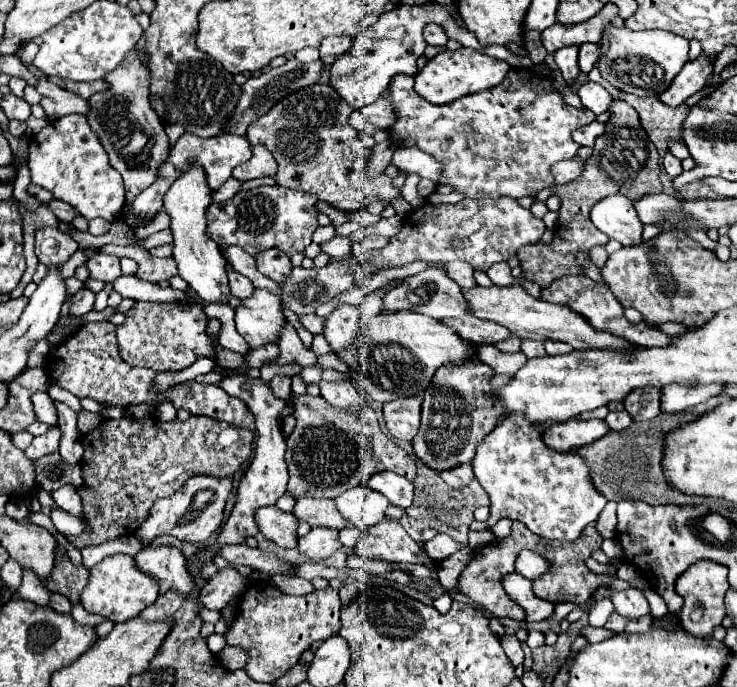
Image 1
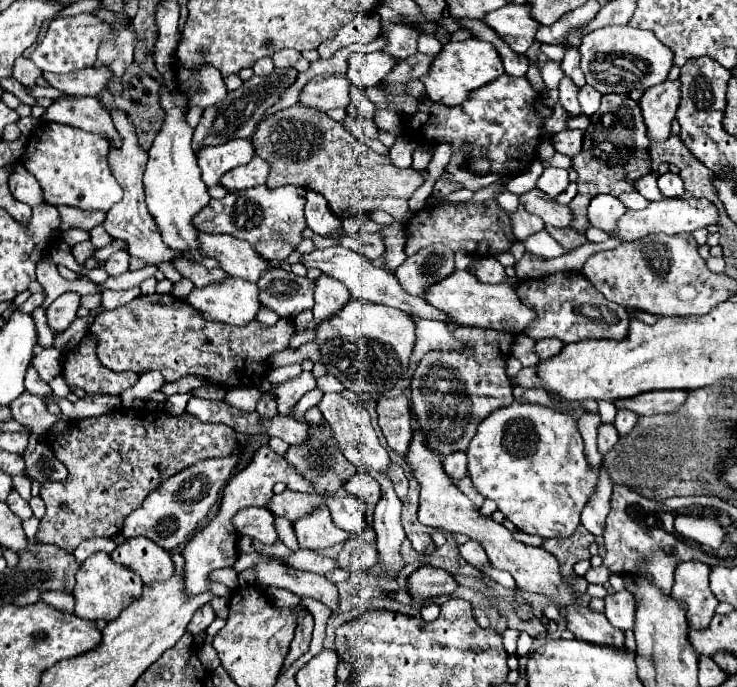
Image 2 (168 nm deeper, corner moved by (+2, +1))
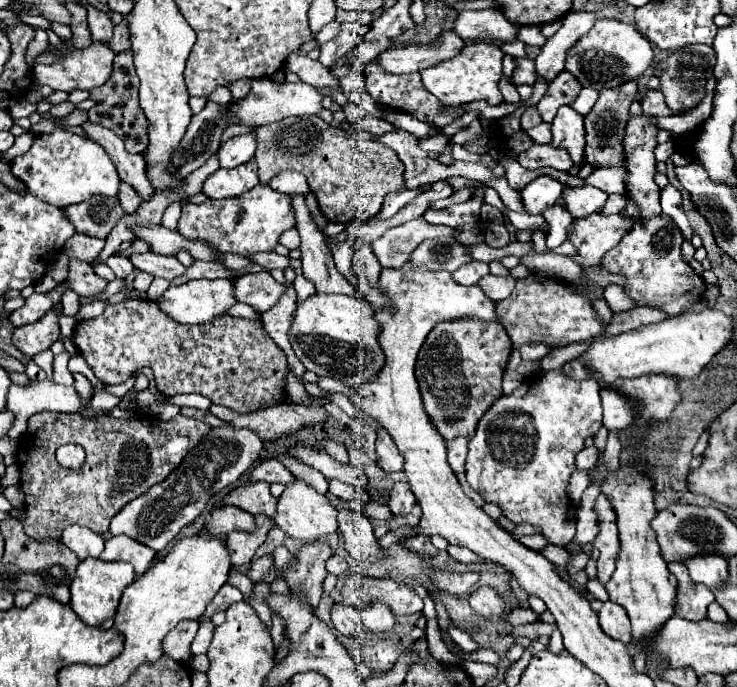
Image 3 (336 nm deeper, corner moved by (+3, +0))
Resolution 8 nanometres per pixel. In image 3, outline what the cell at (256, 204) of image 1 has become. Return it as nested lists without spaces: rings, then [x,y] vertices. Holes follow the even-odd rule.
[[[256,185],[244,195],[232,199],[208,199],[202,205],[182,203],[178,231],[190,239],[204,239],[224,253],[252,257],[256,253],[274,251],[284,231],[296,227],[292,197],[274,191],[270,185]]]

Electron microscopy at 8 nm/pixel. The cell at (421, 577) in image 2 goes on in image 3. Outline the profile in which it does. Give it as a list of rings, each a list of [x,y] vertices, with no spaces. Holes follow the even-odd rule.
[[[350,575],[342,589],[342,603],[362,609],[366,603],[372,603],[372,601],[382,601],[390,605],[396,617],[422,613],[422,607],[424,607],[420,595],[410,585],[398,583],[392,579],[372,579],[362,575]]]

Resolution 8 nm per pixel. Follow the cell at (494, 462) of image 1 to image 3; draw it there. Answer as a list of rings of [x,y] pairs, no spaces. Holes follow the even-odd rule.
[[[560,371],[538,373],[538,375],[534,375],[534,377],[528,377],[528,379],[522,383],[522,387],[514,389],[510,395],[502,395],[502,397],[484,413],[484,417],[480,419],[480,423],[478,423],[478,427],[476,427],[474,437],[470,439],[470,451],[468,451],[468,459],[466,459],[466,479],[468,479],[470,487],[472,487],[476,493],[480,493],[480,495],[484,497],[486,503],[496,503],[496,505],[502,509],[504,517],[508,517],[508,519],[514,521],[514,523],[530,523],[530,525],[534,525],[534,527],[540,529],[542,537],[546,537],[548,543],[566,547],[566,545],[574,539],[574,535],[576,535],[576,519],[574,519],[574,515],[572,515],[572,501],[570,501],[570,497],[568,497],[568,493],[566,493],[568,479],[570,479],[572,471],[576,469],[576,465],[574,465],[574,463],[576,463],[576,453],[584,449],[584,439],[590,437],[590,435],[594,435],[600,427],[602,427],[602,403],[600,403],[600,385],[598,385],[596,381],[586,379],[586,381],[576,383],[576,381],[572,381],[572,379],[564,379],[564,375],[560,375]]]

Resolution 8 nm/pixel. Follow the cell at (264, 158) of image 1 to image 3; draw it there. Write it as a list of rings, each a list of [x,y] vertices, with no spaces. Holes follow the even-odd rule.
[[[250,161],[236,169],[214,171],[204,181],[202,191],[210,199],[226,199],[226,197],[238,197],[256,185],[258,185],[258,167],[256,161]]]

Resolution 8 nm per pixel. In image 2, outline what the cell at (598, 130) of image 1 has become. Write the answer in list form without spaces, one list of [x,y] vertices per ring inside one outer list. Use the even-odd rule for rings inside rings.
[[[563,130],[563,132],[553,134],[551,144],[555,152],[573,158],[581,152],[581,142],[583,142],[583,130]]]

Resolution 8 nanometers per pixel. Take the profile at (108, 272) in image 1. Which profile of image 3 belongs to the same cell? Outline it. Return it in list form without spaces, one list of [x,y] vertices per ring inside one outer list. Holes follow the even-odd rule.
[[[112,255],[106,265],[116,273],[116,277],[128,277],[132,273],[132,263],[128,257],[122,257],[122,255]]]

